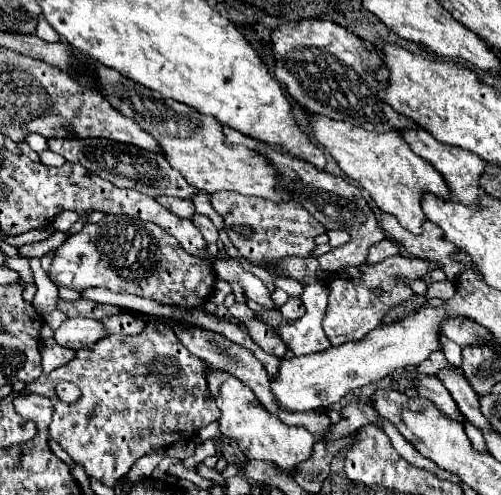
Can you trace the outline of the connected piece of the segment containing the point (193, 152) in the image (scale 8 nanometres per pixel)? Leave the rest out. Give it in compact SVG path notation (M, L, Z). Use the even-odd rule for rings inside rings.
M91 59L91 65L97 65L95 77L99 77L99 93L107 97L107 101L111 101L119 113L131 117L141 129L157 139L167 161L171 161L171 167L183 173L189 185L207 193L225 189L241 195L267 197L275 203L289 201L289 195L275 181L275 169L271 169L271 165L259 153L245 149L243 145L227 143L223 137L223 125L219 125L219 121L201 115L197 109L191 109L179 101L163 99L153 89L147 89L113 69L107 69L107 65L101 65L95 59Z

